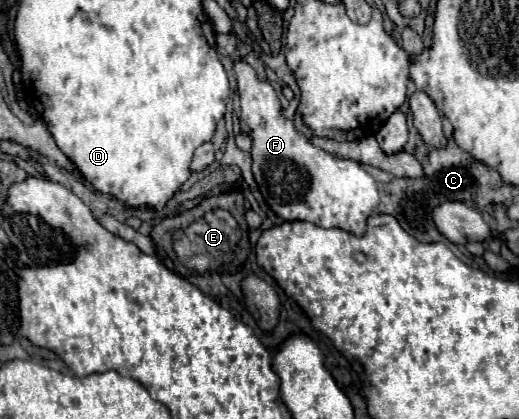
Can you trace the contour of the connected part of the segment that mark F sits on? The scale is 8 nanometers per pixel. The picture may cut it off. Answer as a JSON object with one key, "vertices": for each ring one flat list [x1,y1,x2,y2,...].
{"vertices":[[234,61,242,115,250,127,252,173,268,207,284,221,308,221,318,227,340,227,352,235,366,233,366,219,376,211,380,193,374,177,356,161,340,159,316,145,286,119,270,83,262,83,244,61]]}

